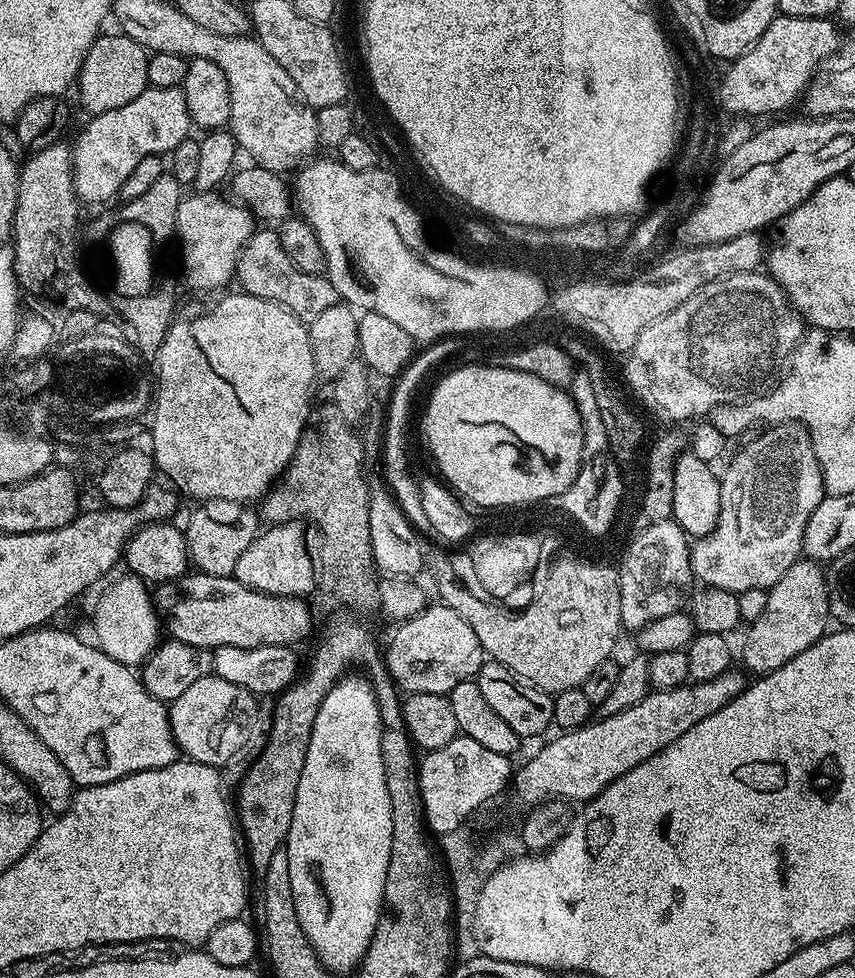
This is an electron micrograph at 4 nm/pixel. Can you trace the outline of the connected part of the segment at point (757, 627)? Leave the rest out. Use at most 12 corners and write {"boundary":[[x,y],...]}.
{"boundary":[[798,559],[747,625],[743,667],[767,674],[829,628],[828,581]]}

